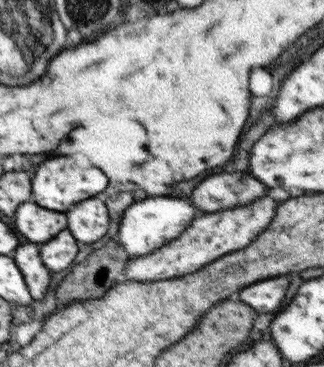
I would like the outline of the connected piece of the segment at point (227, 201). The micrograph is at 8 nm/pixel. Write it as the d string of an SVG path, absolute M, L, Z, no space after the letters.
M220 173L204 179L192 191L190 200L200 211L214 213L240 203L250 203L264 193L264 185L248 175Z

